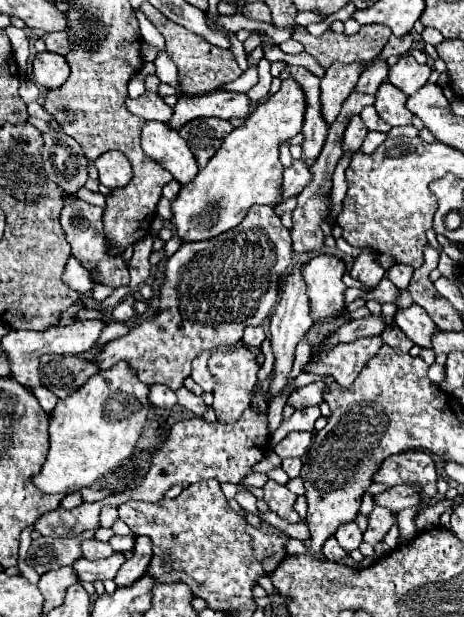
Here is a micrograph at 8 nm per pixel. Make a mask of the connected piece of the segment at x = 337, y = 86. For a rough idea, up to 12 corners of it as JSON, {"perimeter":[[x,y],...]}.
{"perimeter":[[334,62],[320,78],[322,116],[330,124],[366,64]]}

